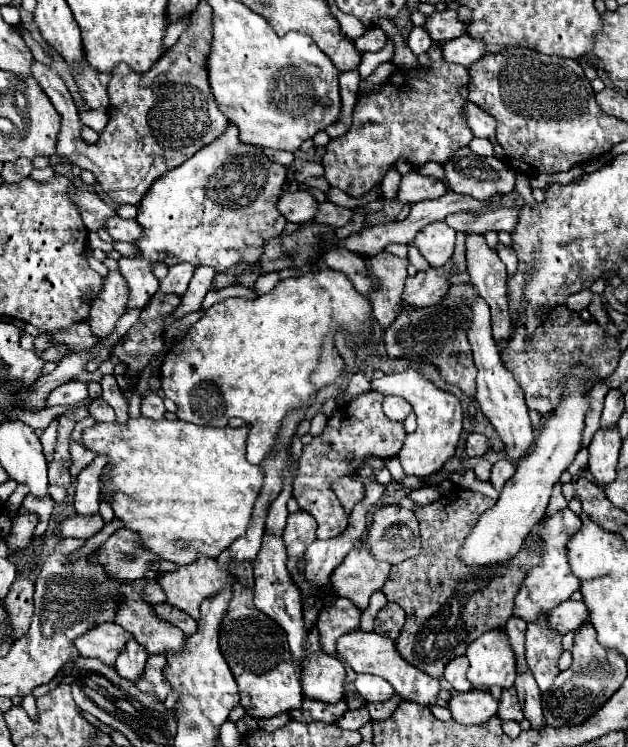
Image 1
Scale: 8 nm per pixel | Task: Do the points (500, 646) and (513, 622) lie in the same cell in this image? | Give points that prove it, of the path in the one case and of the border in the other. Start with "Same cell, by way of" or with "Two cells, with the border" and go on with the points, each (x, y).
Two cells, with the border (505, 627), (515, 652), (515, 659), (518, 672)

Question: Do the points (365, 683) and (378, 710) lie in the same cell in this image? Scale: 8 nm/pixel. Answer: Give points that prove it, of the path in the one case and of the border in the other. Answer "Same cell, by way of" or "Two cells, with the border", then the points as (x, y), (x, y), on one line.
Two cells, with the border (367, 703), (383, 702), (389, 700), (391, 697), (394, 697), (395, 693)

